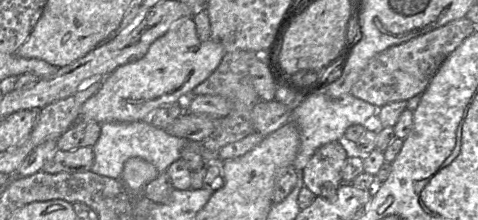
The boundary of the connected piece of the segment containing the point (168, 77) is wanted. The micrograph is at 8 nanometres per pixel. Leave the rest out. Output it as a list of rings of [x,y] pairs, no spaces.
[[[181,17],[150,45],[144,56],[119,66],[103,79],[98,92],[82,106],[80,119],[99,124],[144,121],[151,111],[189,98],[191,91],[218,67],[225,53],[213,39],[199,39],[192,17]]]

